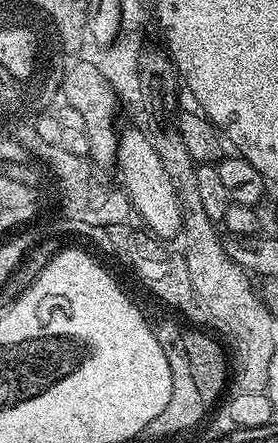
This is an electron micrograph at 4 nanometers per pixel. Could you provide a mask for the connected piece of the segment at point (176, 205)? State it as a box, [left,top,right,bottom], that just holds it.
[118,129,182,240]

